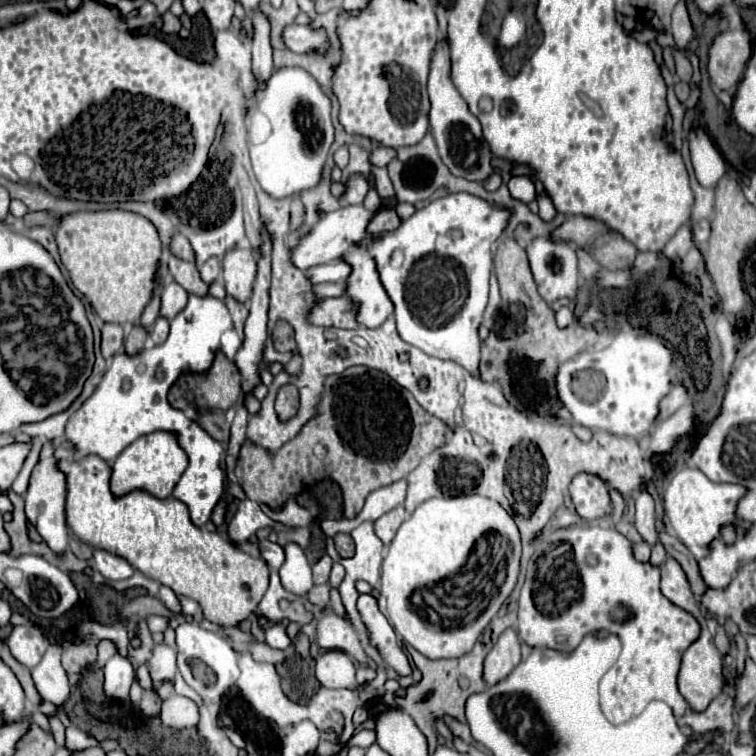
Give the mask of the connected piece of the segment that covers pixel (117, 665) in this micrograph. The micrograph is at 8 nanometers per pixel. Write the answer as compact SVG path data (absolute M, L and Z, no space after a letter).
M119 654L111 656L103 668L105 672L105 696L125 702L129 696L129 688L135 678L135 670L131 662Z

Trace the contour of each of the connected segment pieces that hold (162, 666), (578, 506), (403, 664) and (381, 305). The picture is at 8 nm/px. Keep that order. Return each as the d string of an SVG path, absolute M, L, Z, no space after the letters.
M155 644L147 664L149 664L149 676L153 682L153 690L159 690L165 682L175 678L175 672L177 672L175 648L169 648L165 644Z
M577 474L569 486L577 514L587 522L611 516L611 498L599 476Z
M361 594L357 600L357 610L361 614L361 620L367 628L369 642L373 648L379 650L381 658L399 674L399 676L411 676L411 660L405 654L401 640L397 638L393 626L385 618L385 614L379 610L377 598L371 594Z
M353 244L343 260L351 266L351 274L345 282L345 294L357 308L355 320L365 328L381 326L393 314L395 306L379 280L373 254L367 250L359 250L359 246Z

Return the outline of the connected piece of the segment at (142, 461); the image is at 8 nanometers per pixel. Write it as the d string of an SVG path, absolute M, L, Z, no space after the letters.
M153 432L153 434L141 436L117 456L117 460L111 468L113 470L111 472L111 492L113 492L113 496L121 498L129 492L143 490L143 492L163 500L173 492L173 486L181 478L185 466L187 466L187 458L185 458L185 452L177 446L175 434Z

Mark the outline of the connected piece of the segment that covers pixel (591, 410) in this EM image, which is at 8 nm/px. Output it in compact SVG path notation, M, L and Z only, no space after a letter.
M627 328L615 334L609 350L603 352L595 364L591 364L589 356L579 356L561 364L555 376L557 398L581 426L641 438L653 426L657 404L671 388L671 366L671 352L661 338Z

